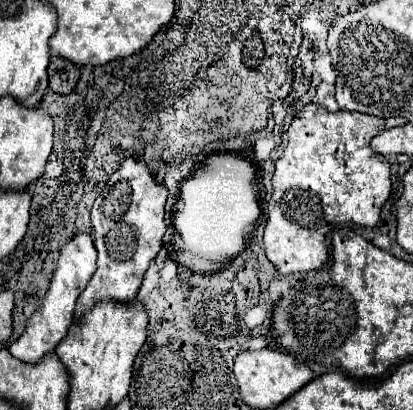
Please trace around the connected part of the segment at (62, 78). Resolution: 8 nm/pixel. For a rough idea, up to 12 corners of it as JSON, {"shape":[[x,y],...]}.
{"shape":[[64,58],[48,66],[50,90],[70,94],[80,68]]}

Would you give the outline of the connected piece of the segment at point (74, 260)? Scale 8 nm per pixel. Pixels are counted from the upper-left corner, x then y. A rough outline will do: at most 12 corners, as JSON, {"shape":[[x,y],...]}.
{"shape":[[90,234],[64,244],[42,308],[8,346],[24,364],[56,350],[96,272]]}

